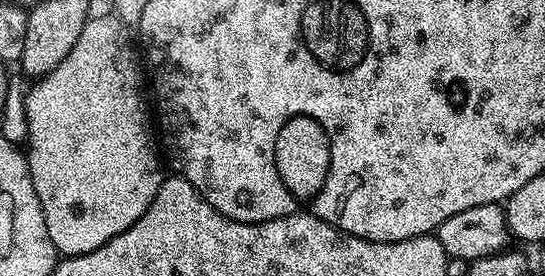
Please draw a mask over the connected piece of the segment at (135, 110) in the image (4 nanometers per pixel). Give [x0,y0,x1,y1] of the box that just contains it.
[25,17,163,257]

